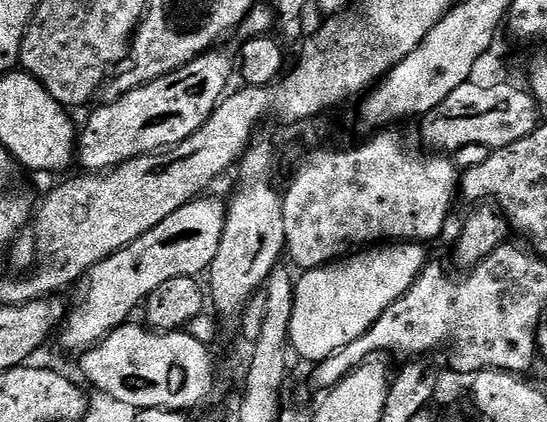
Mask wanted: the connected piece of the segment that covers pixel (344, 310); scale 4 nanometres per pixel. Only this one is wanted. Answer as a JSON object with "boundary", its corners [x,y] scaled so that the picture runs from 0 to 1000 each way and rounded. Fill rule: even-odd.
{"boundary":[[[709,573],[700,583],[675,583],[649,602],[638,602],[605,626],[590,626],[587,635],[567,635],[554,647],[556,656],[541,664],[541,704],[537,706],[537,744],[530,763],[530,825],[556,853],[583,858],[622,834],[640,810],[662,801],[702,737],[748,682],[775,628],[784,623],[786,607],[775,600],[777,581],[768,573]]]}

